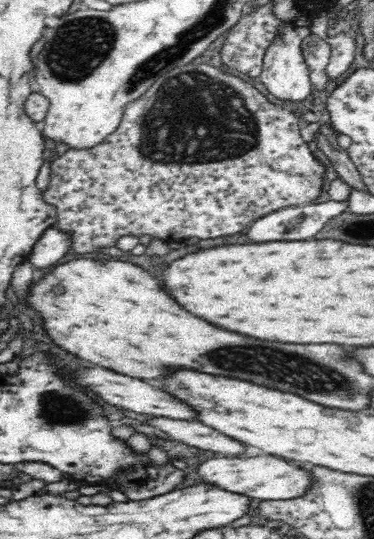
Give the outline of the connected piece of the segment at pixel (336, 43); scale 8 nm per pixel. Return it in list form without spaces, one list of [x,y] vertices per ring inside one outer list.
[[[341,33],[327,38],[331,46],[331,58],[325,72],[329,80],[335,80],[346,73],[354,60],[354,48],[356,48],[355,36],[350,37]]]

